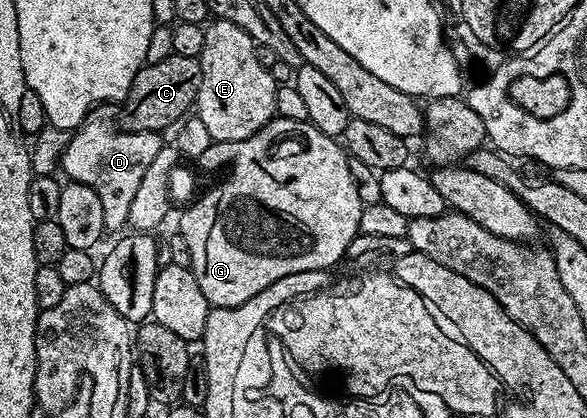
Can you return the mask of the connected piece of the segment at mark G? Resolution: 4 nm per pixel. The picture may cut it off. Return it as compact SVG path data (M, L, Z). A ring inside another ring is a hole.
M279 116L246 140L213 142L210 148L206 148L205 163L232 166L232 171L225 182L218 183L204 195L201 193L185 209L189 210L181 216L178 230L190 248L190 269L209 307L246 304L250 296L258 296L262 288L270 288L270 284L282 276L290 276L293 272L332 270L347 255L348 245L360 233L360 217L365 207L360 202L359 188L350 172L349 157L348 151L333 135L323 134L311 122L286 120ZM304 146L308 146L304 160L314 160L314 166L308 166L308 174L306 166L298 166L298 188L300 192L306 192L306 184L308 188L310 184L314 188L316 182L320 184L320 172L322 180L326 172L328 208L302 208L300 216L304 222L294 216L286 218L278 206L264 210L266 214L262 214L258 210L262 202L254 198L260 194L246 192L246 178L250 184L250 178L262 176L262 170L266 170L268 164L276 164L274 168L278 170L280 164L302 162L300 150ZM286 156L290 156L288 162L280 162Z

